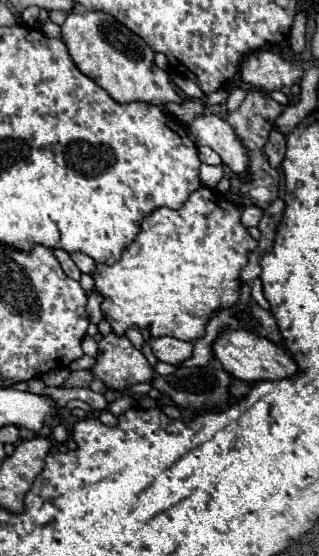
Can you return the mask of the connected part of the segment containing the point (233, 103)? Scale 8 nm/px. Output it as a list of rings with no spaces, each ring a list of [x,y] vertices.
[[[236,88],[236,90],[232,90],[232,92],[230,92],[230,98],[228,98],[228,102],[226,102],[228,112],[234,112],[234,110],[242,104],[242,100],[246,98],[248,92],[250,92],[250,90],[246,90],[246,88]]]

